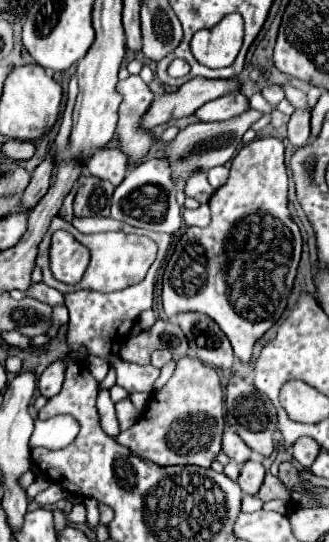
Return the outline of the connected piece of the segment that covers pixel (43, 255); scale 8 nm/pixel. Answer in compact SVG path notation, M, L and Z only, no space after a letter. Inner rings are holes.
M55 216L45 238L41 240L39 244L39 254L37 254L37 262L43 270L43 280L47 286L51 288L57 288L59 292L71 292L71 290L81 290L81 288L89 288L89 290L99 290L99 292L115 292L115 290L123 290L127 286L133 286L137 282L141 282L149 270L149 266L153 264L155 260L155 254L157 254L157 248L155 248L155 242L151 242L147 236L137 236L137 234L125 234L125 232L103 232L103 234L81 234L77 232L69 222L65 222L63 218ZM57 230L67 230L75 236L77 242L81 242L89 254L91 254L91 264L87 266L81 282L77 284L65 284L65 282L59 282L51 268L49 268L49 248L51 248L51 236L53 232Z

